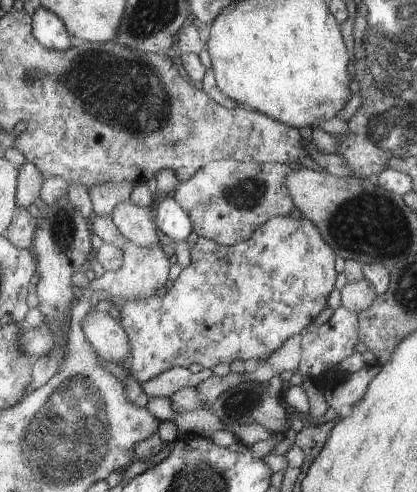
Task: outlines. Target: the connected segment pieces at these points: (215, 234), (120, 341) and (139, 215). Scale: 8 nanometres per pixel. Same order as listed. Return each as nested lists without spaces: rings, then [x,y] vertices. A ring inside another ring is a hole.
[[[214,160],[196,170],[187,182],[179,184],[174,197],[181,208],[188,212],[192,220],[192,231],[198,237],[212,240],[218,245],[232,245],[251,237],[260,224],[276,216],[284,217],[296,208],[287,187],[288,174],[293,169],[294,166],[279,163]]]
[[[89,310],[82,318],[81,326],[101,361],[119,365],[130,355],[127,335],[113,312],[105,314]]]
[[[131,201],[117,203],[112,210],[112,221],[117,230],[138,247],[152,247],[159,243],[156,222],[151,207],[140,207]]]

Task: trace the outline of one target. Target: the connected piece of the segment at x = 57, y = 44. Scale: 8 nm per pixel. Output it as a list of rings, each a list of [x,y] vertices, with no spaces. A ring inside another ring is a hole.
[[[39,5],[32,14],[32,35],[48,49],[65,51],[73,46],[63,21],[49,9]]]

